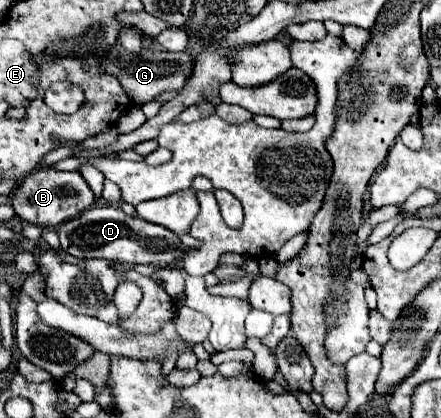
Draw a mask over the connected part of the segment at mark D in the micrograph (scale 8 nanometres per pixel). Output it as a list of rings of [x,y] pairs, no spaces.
[[[92,207],[82,215],[66,221],[60,231],[62,251],[78,259],[108,259],[122,263],[152,263],[152,265],[170,265],[184,257],[182,243],[176,233],[166,231],[140,217],[130,217],[118,207]]]

